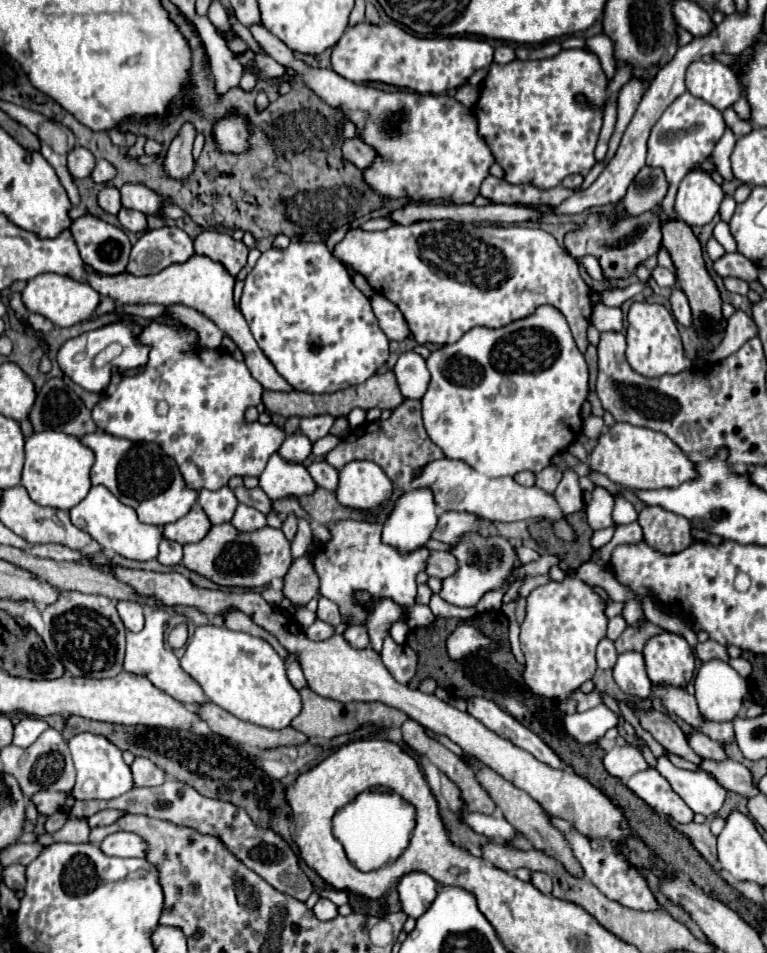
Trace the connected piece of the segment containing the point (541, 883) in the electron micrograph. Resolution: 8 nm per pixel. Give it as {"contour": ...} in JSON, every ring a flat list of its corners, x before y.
{"contour":[[532,872,532,884,534,884,542,894,550,894,550,892,552,892,552,878,550,878,548,874]]}

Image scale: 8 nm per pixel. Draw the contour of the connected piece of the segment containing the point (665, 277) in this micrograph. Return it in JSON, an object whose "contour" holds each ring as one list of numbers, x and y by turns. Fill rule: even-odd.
{"contour":[[656,266,656,268,652,270,652,276,654,276,654,280,658,282,658,286,674,286,674,284,676,284,676,276,674,276,674,272,670,272,668,268]]}

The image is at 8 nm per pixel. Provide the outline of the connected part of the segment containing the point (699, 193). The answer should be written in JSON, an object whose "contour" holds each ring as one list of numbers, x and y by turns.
{"contour":[[704,170,684,176,678,186,674,210,688,226,704,226,712,222,724,200,722,188]]}

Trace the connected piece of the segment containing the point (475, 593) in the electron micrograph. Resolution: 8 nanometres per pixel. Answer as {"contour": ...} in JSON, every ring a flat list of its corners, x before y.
{"contour":[[480,532,464,534,456,544,450,546,450,554,456,558,458,570,442,580,440,598,444,598,448,604,462,608,476,606,486,592,500,590,504,584,512,582,516,568,520,568,514,546,510,544,508,538,500,534,492,534,492,536,482,536]]}

